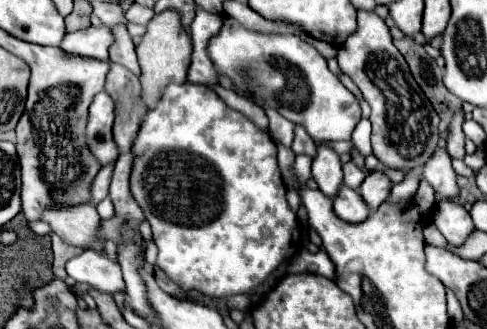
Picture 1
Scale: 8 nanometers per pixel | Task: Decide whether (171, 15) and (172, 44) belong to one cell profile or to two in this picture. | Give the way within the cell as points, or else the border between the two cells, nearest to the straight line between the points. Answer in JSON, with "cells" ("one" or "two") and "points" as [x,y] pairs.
{"cells":"one","points":[[172,30]]}

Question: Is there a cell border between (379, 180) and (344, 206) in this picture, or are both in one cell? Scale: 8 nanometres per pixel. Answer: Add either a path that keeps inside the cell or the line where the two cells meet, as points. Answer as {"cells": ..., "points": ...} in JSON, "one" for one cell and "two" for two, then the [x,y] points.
{"cells":"two","points":[[359,191],[359,193],[362,195],[362,198],[364,198],[364,202],[366,202],[371,211]]}

